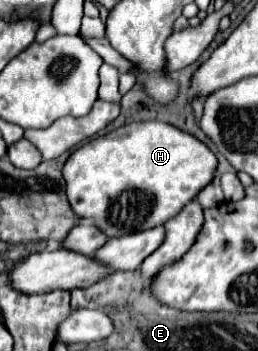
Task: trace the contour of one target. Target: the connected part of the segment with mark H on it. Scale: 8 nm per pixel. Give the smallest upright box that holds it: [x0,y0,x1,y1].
[64,120,218,238]

